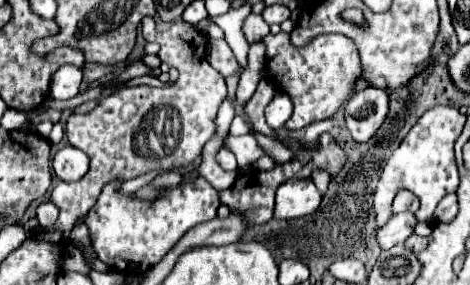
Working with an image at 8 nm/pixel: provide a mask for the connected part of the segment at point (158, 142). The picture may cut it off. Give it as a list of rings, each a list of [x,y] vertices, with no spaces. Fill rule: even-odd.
[[[146,16],[142,20],[142,32],[146,42],[160,44],[160,60],[178,68],[180,76],[170,88],[132,86],[120,88],[114,94],[102,98],[98,106],[86,114],[70,114],[66,120],[66,138],[74,148],[80,148],[90,156],[88,174],[72,184],[56,186],[50,194],[60,210],[58,222],[42,230],[42,238],[48,242],[66,240],[72,220],[84,216],[98,200],[102,188],[112,180],[128,180],[148,172],[168,172],[174,168],[190,166],[200,154],[204,144],[216,134],[216,112],[226,98],[226,82],[206,60],[206,38],[190,24],[178,20],[170,30],[156,32],[156,18]],[[174,108],[178,120],[146,120],[150,112]]]

